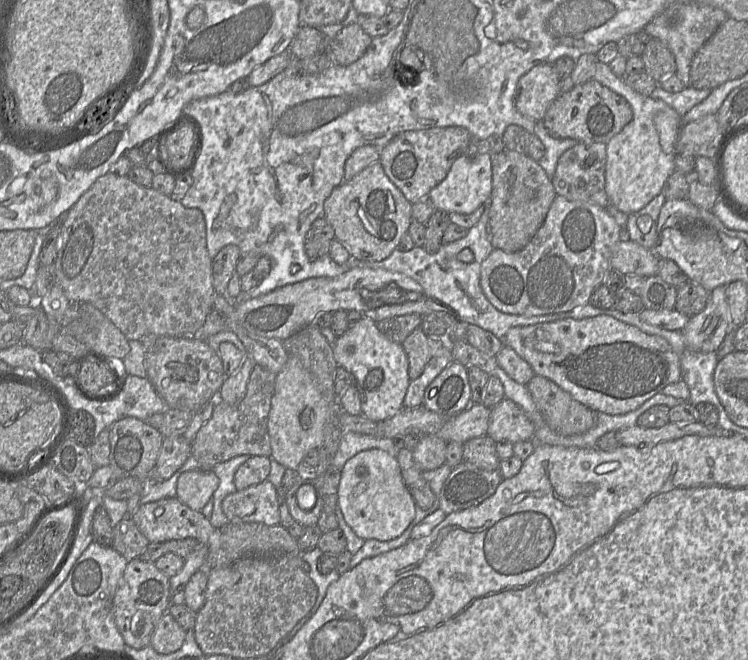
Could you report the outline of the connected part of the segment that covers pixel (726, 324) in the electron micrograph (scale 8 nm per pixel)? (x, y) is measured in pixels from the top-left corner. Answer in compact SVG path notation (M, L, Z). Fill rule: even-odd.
M718 286L710 292L706 307L690 317L682 333L690 351L716 352L731 328L726 286Z

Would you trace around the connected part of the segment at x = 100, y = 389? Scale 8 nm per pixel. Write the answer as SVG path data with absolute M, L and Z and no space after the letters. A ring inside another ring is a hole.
M89 357L80 365L78 373L82 387L89 393L107 395L117 389L117 379L101 361Z

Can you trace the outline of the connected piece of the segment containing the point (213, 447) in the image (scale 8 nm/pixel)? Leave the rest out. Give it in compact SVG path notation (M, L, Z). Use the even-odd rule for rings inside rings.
M255 364L246 387L244 398L235 405L223 402L218 396L213 400L214 409L209 420L198 430L191 443L191 455L197 460L199 469L212 470L221 462L239 455L271 456L268 435L268 414L275 389L276 375Z

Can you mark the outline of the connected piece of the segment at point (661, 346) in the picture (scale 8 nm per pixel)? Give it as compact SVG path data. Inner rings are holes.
M609 315L584 319L566 318L542 324L513 327L503 337L503 343L526 360L536 375L552 380L575 400L595 412L610 415L631 412L661 392L667 385L682 379L680 355L664 338L647 334Z

